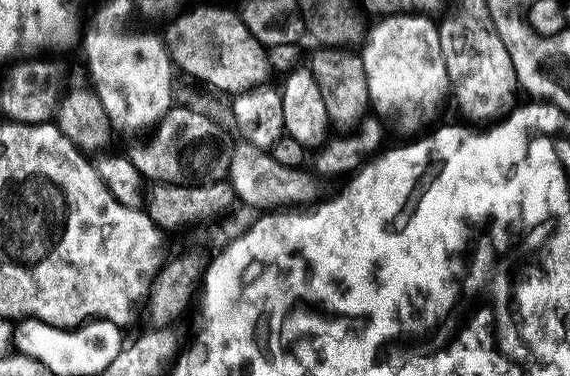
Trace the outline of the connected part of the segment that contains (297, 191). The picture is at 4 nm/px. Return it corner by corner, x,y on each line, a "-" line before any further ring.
240,140
238,144
231,149
231,162
227,165
226,176
240,202
243,200
245,204
259,209
255,211
271,211
276,207
303,207
320,196
318,193
323,185
309,170
277,163
270,152
253,147
245,140

